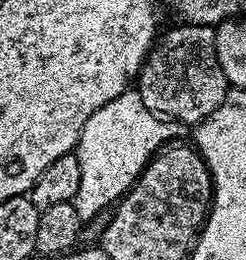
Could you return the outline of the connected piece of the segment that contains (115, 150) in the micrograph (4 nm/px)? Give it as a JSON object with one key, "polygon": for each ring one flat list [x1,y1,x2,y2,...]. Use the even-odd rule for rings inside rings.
{"polygon":[[129,89,106,103,105,107,94,111,83,127,76,148,82,181,73,205,80,219,88,221,108,205,113,206,132,188,159,149,168,142,183,138,180,137,183,133,186,131,180,122,158,117,146,107,140,93,134,89]]}

